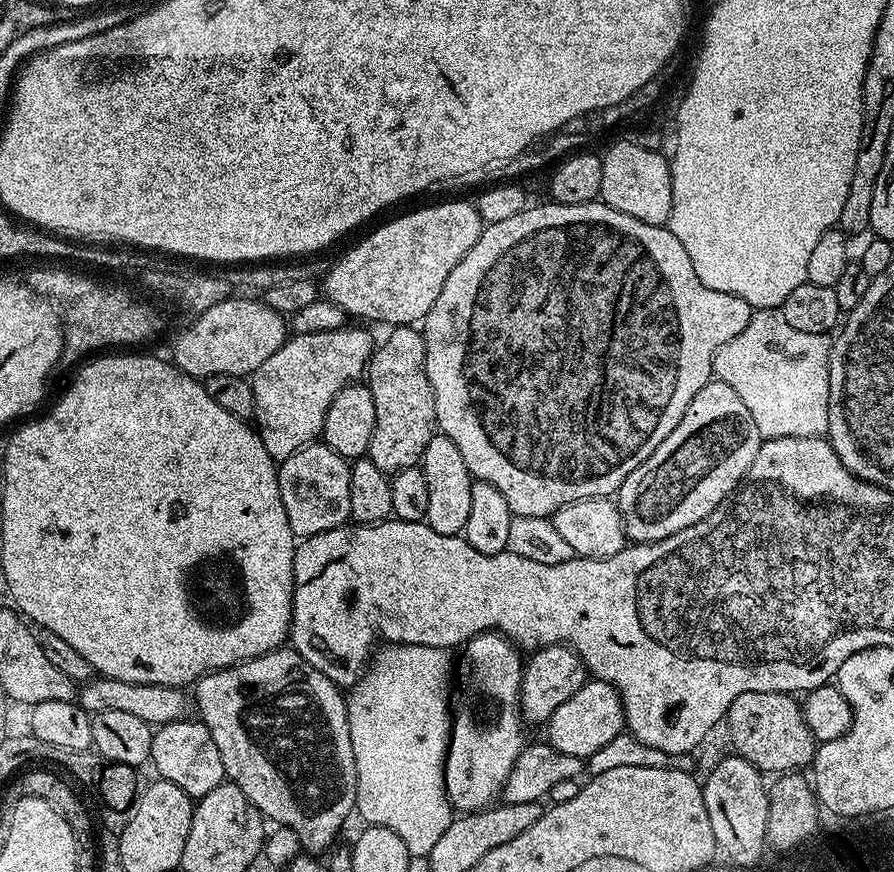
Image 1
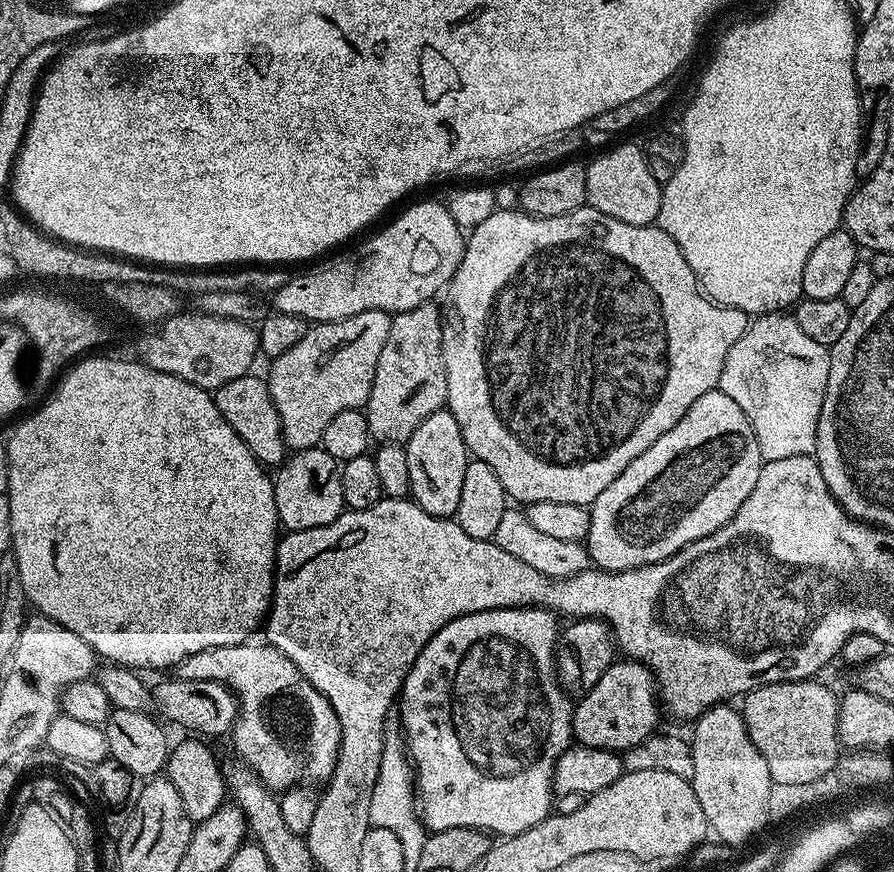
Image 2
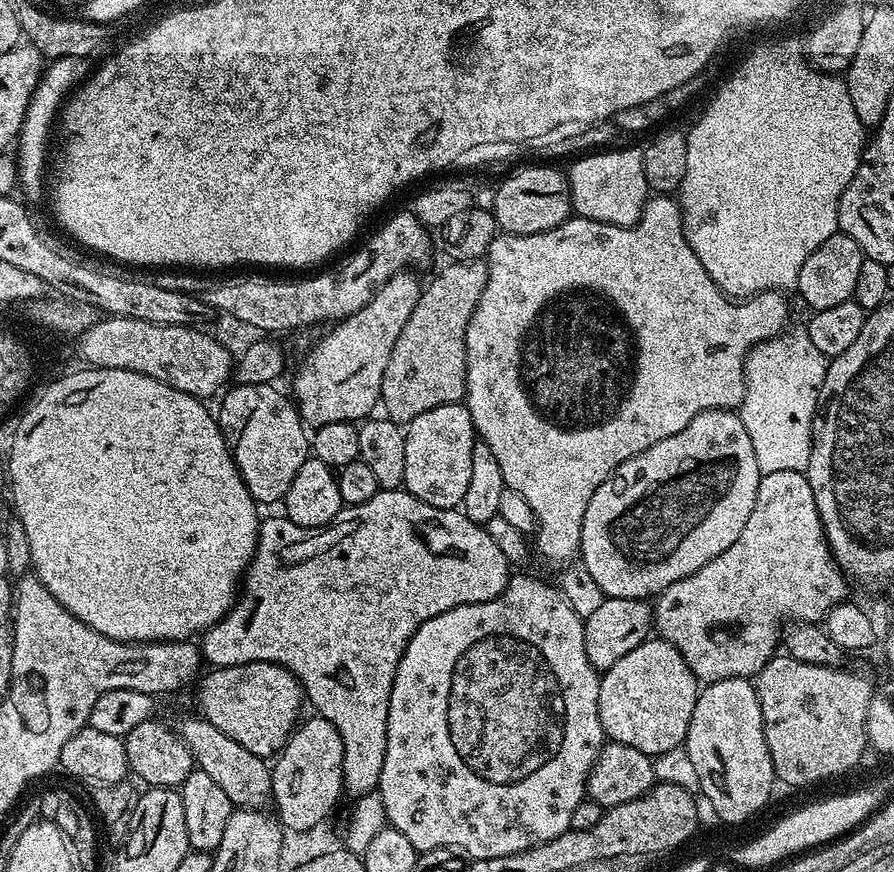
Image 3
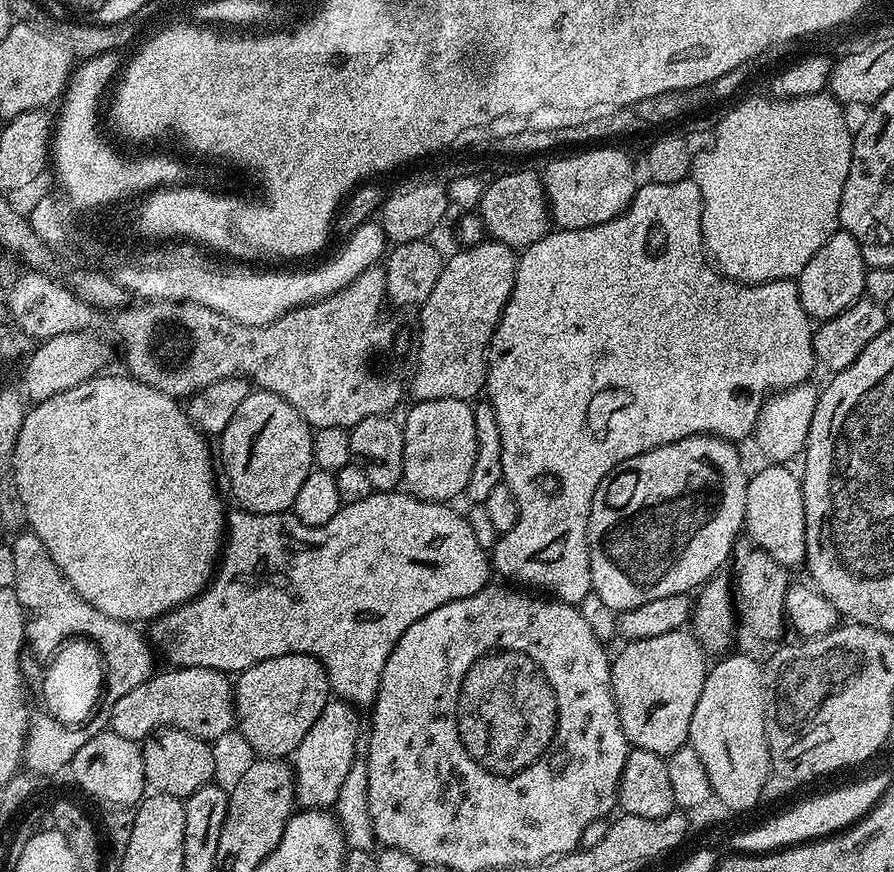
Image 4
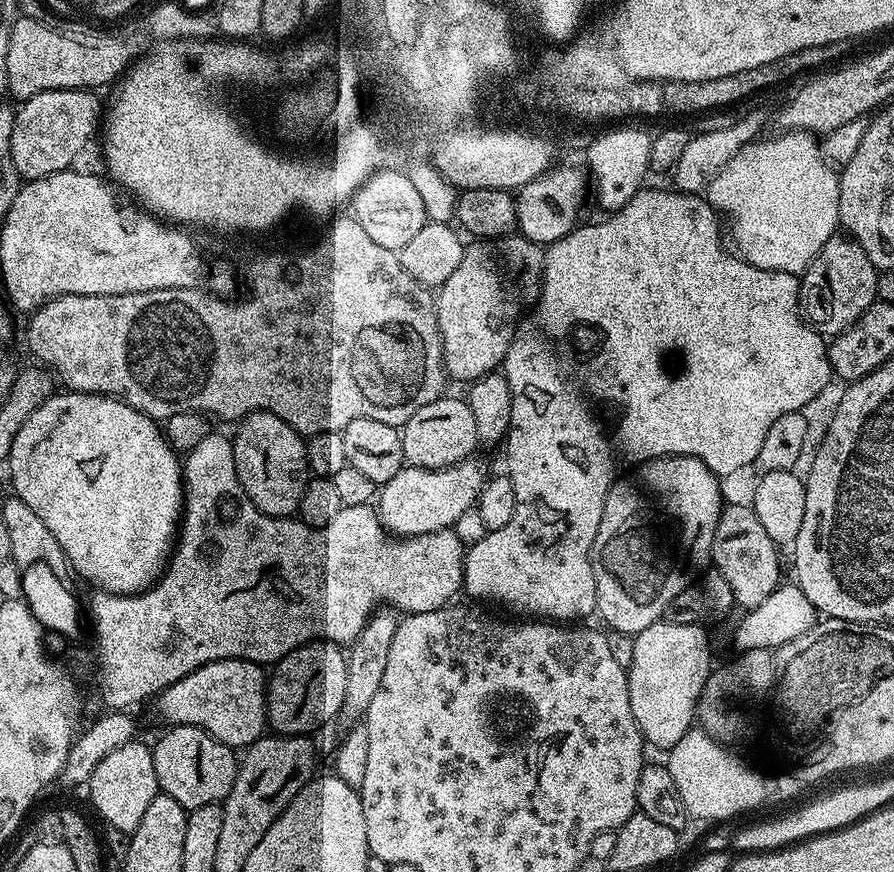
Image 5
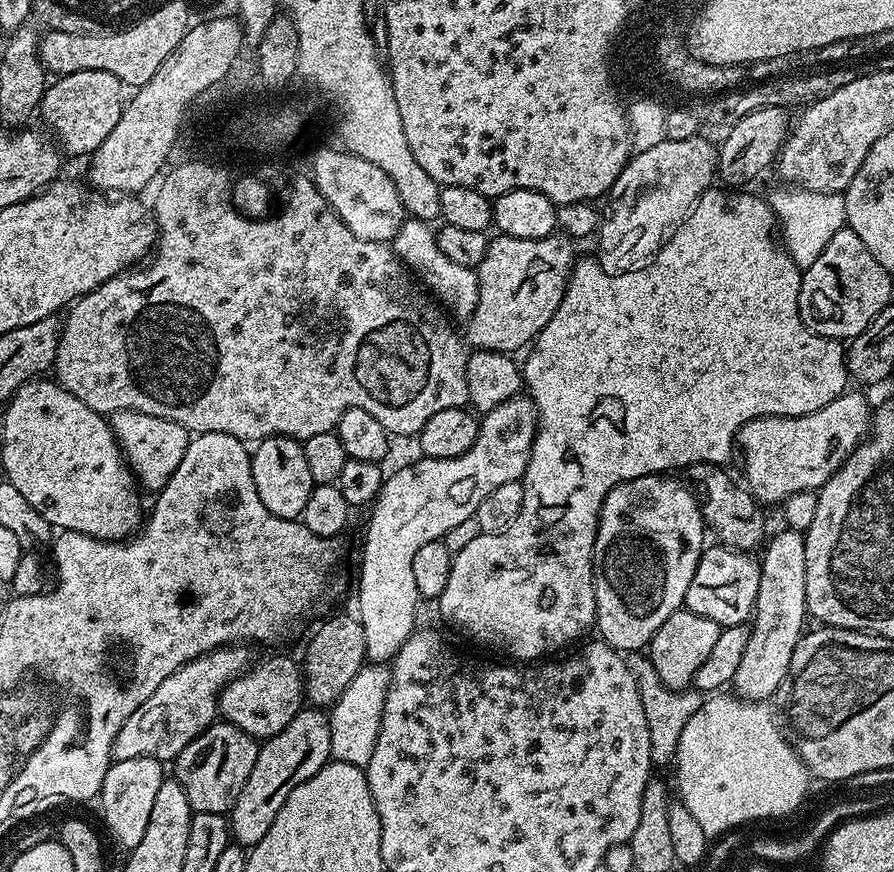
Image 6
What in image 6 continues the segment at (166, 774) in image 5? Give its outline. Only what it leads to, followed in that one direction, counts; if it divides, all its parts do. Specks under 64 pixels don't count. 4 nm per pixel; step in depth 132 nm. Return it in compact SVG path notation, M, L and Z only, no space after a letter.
M227 722L210 725L205 732L198 734L174 761L174 778L186 790L186 798L190 798L193 812L209 812L210 814L231 813L234 802L238 802L238 794L242 794L242 786L246 786L246 778L250 778L250 770L254 770L254 761L258 759L260 744L255 736L238 730L238 726Z

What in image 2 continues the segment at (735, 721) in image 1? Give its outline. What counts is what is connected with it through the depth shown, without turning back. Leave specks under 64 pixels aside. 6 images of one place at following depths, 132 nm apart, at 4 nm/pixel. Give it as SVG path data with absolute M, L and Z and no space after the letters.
M819 679L795 680L794 682L778 682L777 684L763 684L760 688L755 688L753 692L747 693L743 697L742 715L746 722L746 730L750 734L750 742L758 746L758 754L766 758L766 766L770 770L770 778L773 784L776 783L804 783L812 782L814 779L822 779L827 772L833 771L837 767L842 756L842 745L840 742L840 700L824 684L819 684Z

